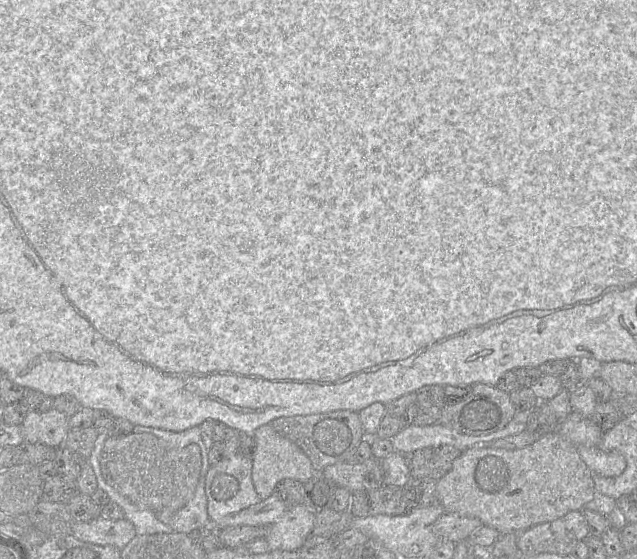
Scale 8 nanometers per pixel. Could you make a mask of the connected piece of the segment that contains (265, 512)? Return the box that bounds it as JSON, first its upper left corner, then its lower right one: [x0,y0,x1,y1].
[212,491,288,530]

